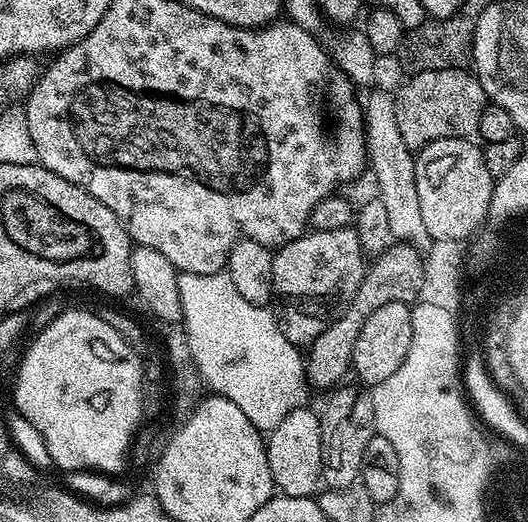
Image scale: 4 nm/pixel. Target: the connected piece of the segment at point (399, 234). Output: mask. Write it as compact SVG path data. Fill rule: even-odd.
M375 86L373 89L375 91L370 91L366 95L364 95L364 106L362 108L362 118L366 125L366 158L368 160L368 171L369 174L374 174L374 179L376 182L378 182L378 191L376 191L377 198L382 200L382 204L384 205L384 215L386 217L386 224L388 225L388 229L390 230L391 236L395 240L408 243L411 245L422 245L422 242L427 242L428 236L426 233L426 230L424 229L424 221L420 217L420 203L416 198L416 169L414 168L414 156L415 152L408 146L404 145L403 138L399 135L399 129L396 126L396 115L395 115L395 109L394 109L394 100L395 96L393 94L390 95L388 92L385 91L384 88Z

